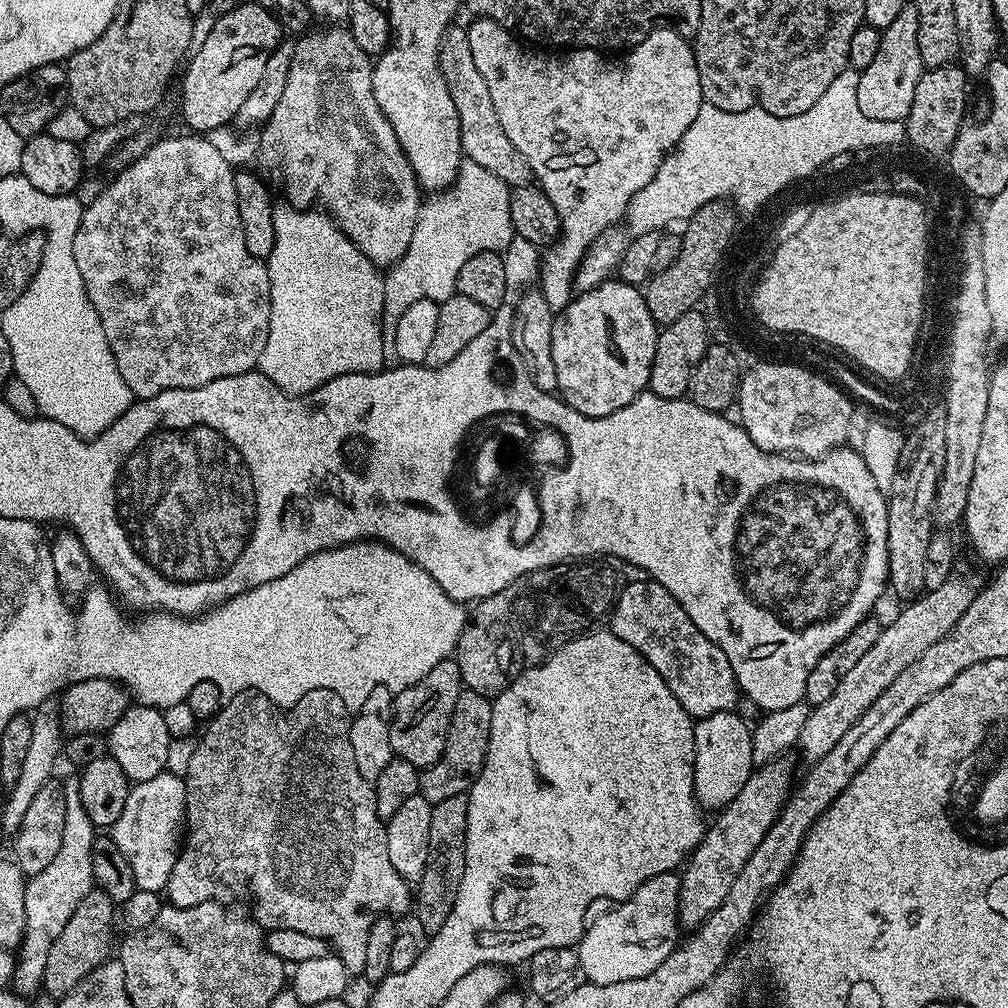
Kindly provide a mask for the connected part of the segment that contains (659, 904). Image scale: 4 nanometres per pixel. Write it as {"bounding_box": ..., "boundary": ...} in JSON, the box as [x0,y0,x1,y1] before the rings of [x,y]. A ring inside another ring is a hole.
{"bounding_box":[578,872,681,984],"boundary":[[[676,872],[658,874],[638,886],[629,900],[619,901],[609,908],[612,909],[585,927],[580,938],[578,951],[585,981],[609,984],[630,982],[630,978],[646,978],[646,974],[658,970],[658,966],[666,962],[681,939],[680,876]]]}

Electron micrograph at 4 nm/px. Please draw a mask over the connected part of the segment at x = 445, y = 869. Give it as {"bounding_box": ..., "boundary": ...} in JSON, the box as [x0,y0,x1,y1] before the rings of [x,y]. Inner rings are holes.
{"bounding_box":[414,795,467,934],"boundary":[[[467,795],[446,798],[446,802],[432,805],[426,870],[422,870],[422,878],[414,888],[414,913],[425,934],[442,930],[446,918],[450,918],[450,910],[454,910],[454,898],[458,898],[458,886],[466,870],[467,809]]]}

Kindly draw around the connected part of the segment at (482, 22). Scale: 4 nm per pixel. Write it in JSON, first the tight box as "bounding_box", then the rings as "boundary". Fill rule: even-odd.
{"bounding_box":[466,18,705,312],"boundary":[[[476,18],[471,22],[473,24],[467,25],[466,28],[470,42],[470,54],[474,54],[474,66],[478,66],[479,73],[486,80],[486,87],[490,90],[490,99],[494,102],[494,111],[498,113],[498,122],[502,122],[502,130],[506,130],[506,138],[510,138],[510,142],[514,142],[518,154],[522,154],[522,158],[526,158],[537,185],[550,198],[555,212],[559,214],[561,233],[557,236],[555,243],[545,249],[538,277],[538,290],[549,303],[553,312],[559,312],[573,299],[577,267],[584,260],[589,246],[601,234],[625,219],[630,198],[634,198],[634,194],[638,190],[642,190],[642,186],[646,186],[646,182],[650,182],[650,178],[654,178],[654,174],[658,174],[658,166],[662,166],[662,162],[669,152],[676,147],[682,134],[686,134],[686,130],[690,130],[690,122],[694,122],[694,118],[698,118],[698,110],[700,105],[705,103],[705,99],[696,65],[696,53],[693,45],[685,37],[678,35],[673,28],[654,29],[641,44],[625,51],[621,55],[624,56],[621,60],[612,60],[616,58],[609,58],[603,51],[595,48],[578,48],[565,51],[563,54],[557,54],[552,50],[537,50],[535,47],[525,46],[513,33],[508,32],[498,22],[487,18]]]}

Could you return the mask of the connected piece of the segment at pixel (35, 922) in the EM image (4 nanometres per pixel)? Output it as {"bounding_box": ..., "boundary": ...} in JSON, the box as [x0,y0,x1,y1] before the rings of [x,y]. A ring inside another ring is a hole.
{"bounding_box":[10,779,98,994],"boundary":[[[79,779],[63,781],[66,794],[66,823],[62,829],[62,846],[57,856],[50,861],[50,866],[42,870],[42,874],[27,877],[24,886],[26,902],[26,926],[24,936],[20,940],[16,969],[10,981],[11,987],[20,994],[40,992],[44,983],[46,958],[50,954],[50,946],[54,946],[54,938],[62,934],[62,926],[70,922],[70,914],[78,910],[82,898],[90,894],[94,887],[92,879],[92,851],[98,830],[90,822],[90,814],[82,806]]]}

